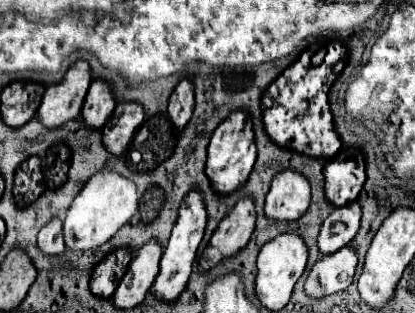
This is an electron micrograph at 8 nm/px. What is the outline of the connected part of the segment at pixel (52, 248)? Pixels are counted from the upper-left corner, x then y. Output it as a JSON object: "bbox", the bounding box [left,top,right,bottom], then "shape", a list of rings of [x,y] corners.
{"bbox":[38,219,66,255],"shape":[[[50,219],[38,233],[38,245],[46,255],[58,255],[66,249],[64,245],[64,237],[62,237],[62,221],[58,219]]]}

